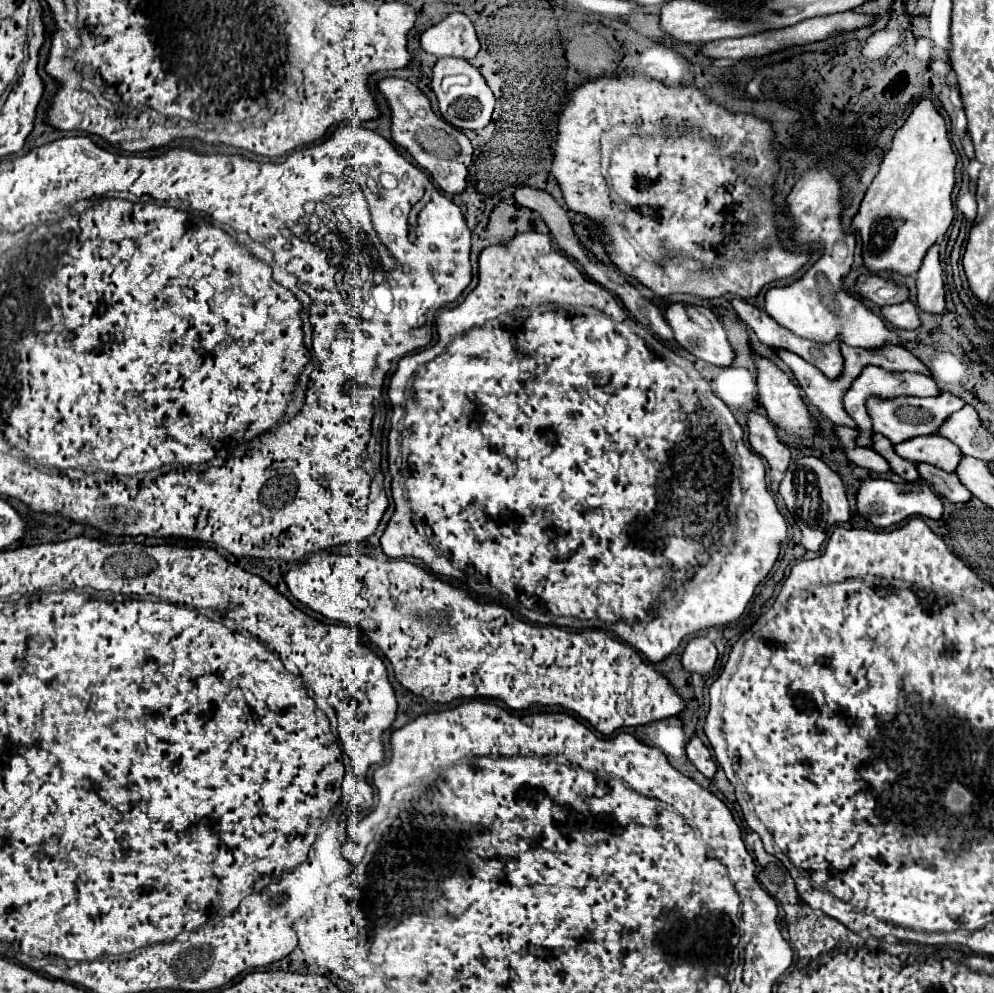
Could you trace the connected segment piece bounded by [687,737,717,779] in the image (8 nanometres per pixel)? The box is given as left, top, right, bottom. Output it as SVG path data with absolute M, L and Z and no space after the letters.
M693 737L689 743L687 743L687 757L691 759L691 763L705 775L705 777L713 777L715 771L717 771L717 763L711 755L711 751L703 745L703 741L699 737Z

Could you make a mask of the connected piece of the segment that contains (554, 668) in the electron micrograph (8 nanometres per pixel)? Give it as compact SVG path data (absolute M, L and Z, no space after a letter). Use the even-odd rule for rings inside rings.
M315 555L309 561L305 561L303 565L297 565L295 569L291 569L285 575L285 581L287 581L287 587L291 589L293 597L299 599L301 603L305 603L307 607L311 607L313 611L321 613L323 617L327 617L333 623L343 623L343 625L357 627L391 661L391 665L395 669L395 679L405 689L409 689L415 695L421 695L427 701L449 703L449 701L453 701L457 697L483 697L483 699L499 699L499 701L503 701L511 709L527 709L527 707L537 705L537 703L545 705L545 707L561 705L567 711L571 711L571 713L583 717L585 721L589 721L603 735L611 735L619 727L635 727L635 725L645 725L645 723L659 721L659 719L665 719L665 717L673 717L673 715L677 715L685 707L683 699L671 689L669 681L661 673L657 673L647 661L643 661L639 651L633 649L631 645L621 643L621 641L613 639L611 635L607 635L603 631L583 631L583 633L577 633L577 631L569 631L569 629L561 629L561 627L553 627L553 625L551 627L533 627L533 625L529 625L525 621L517 621L511 615L511 611L507 611L505 607L499 607L495 603L485 603L483 605L483 603L475 601L467 591L463 591L459 587L453 587L453 585L441 581L439 577L435 577L433 573L425 571L423 567L413 565L409 561L403 561L403 559L397 559L397 561L377 561L377 559L371 559L371 557L365 557L365 555ZM497 619L501 619L501 625L493 625Z

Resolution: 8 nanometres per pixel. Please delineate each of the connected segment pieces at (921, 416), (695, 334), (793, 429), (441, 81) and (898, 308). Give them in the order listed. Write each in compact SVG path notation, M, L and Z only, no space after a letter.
M941 393L935 397L899 397L899 399L879 399L873 395L867 399L867 413L871 415L873 423L873 433L885 435L891 443L901 443L917 435L931 435L937 433L937 427L957 409L961 409L965 403L951 395L951 393Z
M669 303L663 309L663 317L665 317L667 325L673 329L675 341L685 351L689 351L697 359L703 359L711 365L719 365L719 367L731 365L735 355L733 355L733 349L727 341L723 327L717 321L717 317L713 315L713 311L709 311L709 327L695 323L687 315L687 309L683 303Z
M753 355L753 363L757 369L757 389L759 389L759 403L765 407L767 415L771 421L775 421L781 429L785 429L789 435L799 435L799 437L811 437L815 433L815 427L811 423L809 411L801 399L799 389L795 383L767 357Z
M441 57L435 67L433 67L433 83L431 83L437 101L439 101L439 111L441 117L451 123L457 129L483 129L491 121L493 113L493 93L485 81L485 77L479 73L477 67L473 67L465 59L457 57Z
M905 301L899 305L887 305L881 307L881 317L891 323L897 329L915 329L919 327L919 317L917 317L917 309L913 303Z

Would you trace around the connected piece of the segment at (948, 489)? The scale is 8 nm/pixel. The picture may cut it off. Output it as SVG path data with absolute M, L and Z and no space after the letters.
M917 463L917 471L925 483L933 485L935 491L941 497L949 499L951 503L965 503L971 499L971 493L961 485L961 481L957 479L955 473L947 473L943 469L937 469L927 463Z

